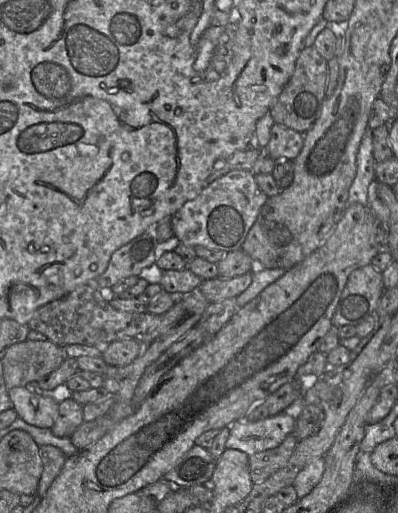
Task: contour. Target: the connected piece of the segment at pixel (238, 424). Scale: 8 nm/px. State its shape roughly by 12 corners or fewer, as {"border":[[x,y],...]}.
{"border":[[298,398],[285,413],[238,420],[226,448],[253,455],[278,447],[294,433],[305,406]]}

